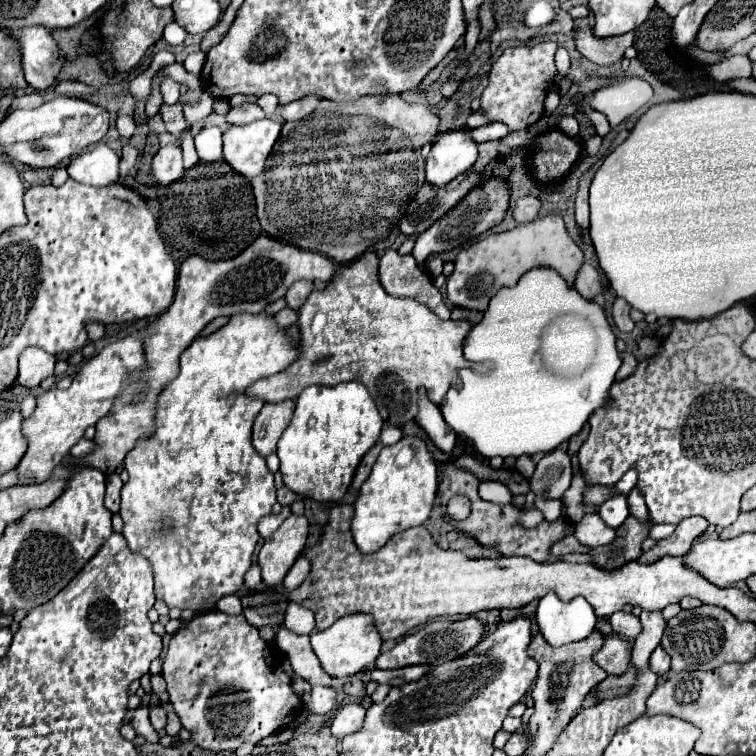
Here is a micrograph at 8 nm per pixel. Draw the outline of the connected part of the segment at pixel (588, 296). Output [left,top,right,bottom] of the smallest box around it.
[575,264,603,300]

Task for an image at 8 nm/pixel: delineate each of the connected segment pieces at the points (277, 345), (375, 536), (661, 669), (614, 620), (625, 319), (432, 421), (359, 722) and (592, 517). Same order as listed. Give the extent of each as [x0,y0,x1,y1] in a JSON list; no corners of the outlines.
[[121,312,299,612],[351,436,437,554],[649,646,669,676],[609,612,641,638],[613,298,635,332],[417,398,457,454],[331,702,365,738],[575,514,615,546]]

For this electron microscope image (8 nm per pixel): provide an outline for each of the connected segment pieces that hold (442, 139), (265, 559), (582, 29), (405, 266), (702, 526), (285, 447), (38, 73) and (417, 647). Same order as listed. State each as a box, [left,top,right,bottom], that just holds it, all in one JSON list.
[[425,130,477,186],[259,514,307,586],[575,26,633,66],[379,250,451,320],[637,516,707,562],[277,382,381,502],[11,28,65,90],[375,616,487,668]]

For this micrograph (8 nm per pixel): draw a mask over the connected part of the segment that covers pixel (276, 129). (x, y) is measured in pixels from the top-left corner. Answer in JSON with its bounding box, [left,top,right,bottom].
[223,120,281,180]

